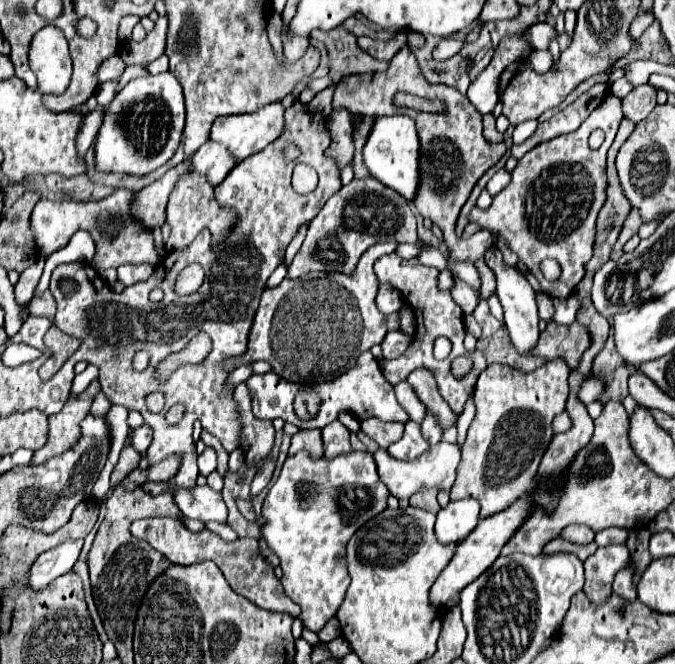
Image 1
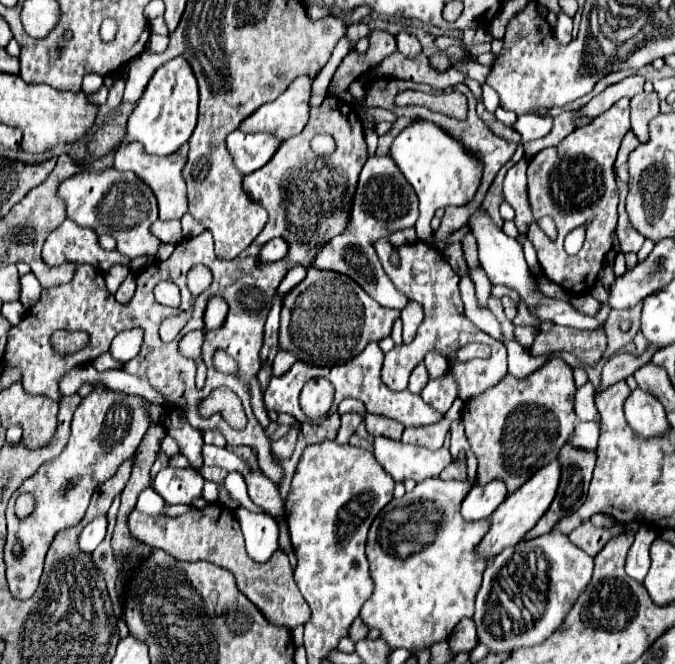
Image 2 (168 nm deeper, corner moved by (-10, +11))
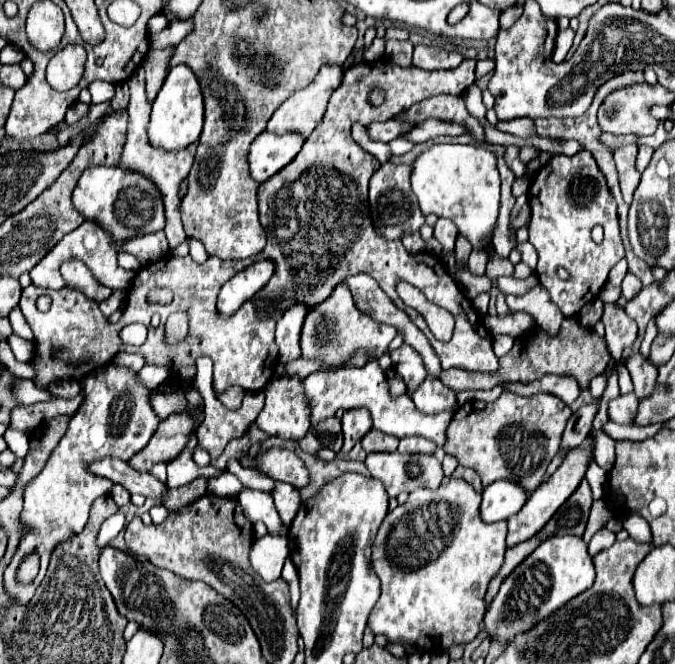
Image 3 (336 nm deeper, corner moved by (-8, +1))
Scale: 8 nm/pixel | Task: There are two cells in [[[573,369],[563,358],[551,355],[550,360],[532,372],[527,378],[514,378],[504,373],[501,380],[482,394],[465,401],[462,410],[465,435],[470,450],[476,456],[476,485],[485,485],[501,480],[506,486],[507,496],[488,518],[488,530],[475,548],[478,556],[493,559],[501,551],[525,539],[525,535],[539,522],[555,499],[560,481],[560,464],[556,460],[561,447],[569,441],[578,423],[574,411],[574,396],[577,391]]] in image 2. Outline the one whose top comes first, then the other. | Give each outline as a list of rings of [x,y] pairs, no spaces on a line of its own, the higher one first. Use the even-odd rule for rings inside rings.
[[[551,355],[550,360],[532,372],[527,378],[514,378],[504,373],[501,380],[482,394],[465,401],[462,410],[465,435],[470,450],[476,456],[476,485],[485,485],[493,480],[501,480],[507,495],[523,486],[540,468],[556,460],[561,447],[569,441],[578,423],[574,411],[574,396],[577,391],[573,369],[563,358]]]
[[[558,460],[547,464],[546,467],[540,468],[536,474],[533,474],[523,486],[515,490],[513,494],[505,497],[505,500],[499,504],[495,512],[488,518],[488,530],[483,539],[475,548],[478,556],[488,560],[493,559],[501,551],[514,546],[525,539],[525,535],[532,530],[539,522],[539,519],[547,512],[549,505],[555,499],[557,488],[560,481],[560,464]]]

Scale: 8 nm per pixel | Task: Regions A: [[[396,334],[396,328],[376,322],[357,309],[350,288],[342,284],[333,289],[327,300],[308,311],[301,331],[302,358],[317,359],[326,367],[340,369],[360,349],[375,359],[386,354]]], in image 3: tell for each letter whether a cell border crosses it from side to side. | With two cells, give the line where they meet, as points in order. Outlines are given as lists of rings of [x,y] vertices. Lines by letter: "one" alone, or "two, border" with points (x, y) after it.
A: one

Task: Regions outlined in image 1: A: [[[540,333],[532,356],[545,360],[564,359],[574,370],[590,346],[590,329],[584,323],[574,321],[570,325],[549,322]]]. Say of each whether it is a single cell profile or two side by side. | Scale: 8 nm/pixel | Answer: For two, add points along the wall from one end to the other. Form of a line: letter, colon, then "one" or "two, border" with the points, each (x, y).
A: one

